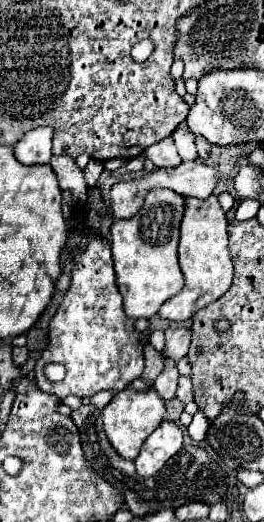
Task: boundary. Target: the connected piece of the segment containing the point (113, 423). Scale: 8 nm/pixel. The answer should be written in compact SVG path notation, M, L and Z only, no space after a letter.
M123 389L115 393L115 397L109 401L109 405L103 409L103 427L105 433L113 445L113 449L127 461L133 461L139 455L139 449L143 445L143 439L155 431L155 427L163 421L165 405L163 399L153 391L135 391L135 389Z

